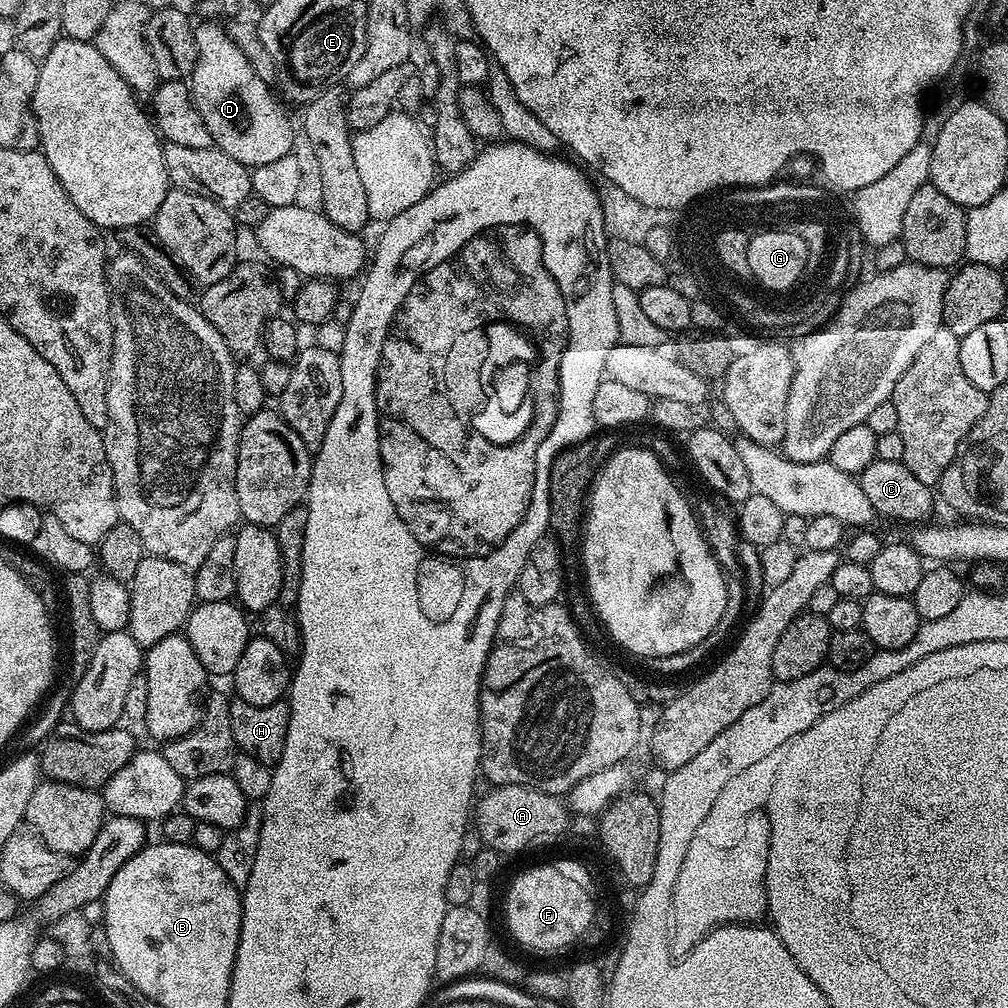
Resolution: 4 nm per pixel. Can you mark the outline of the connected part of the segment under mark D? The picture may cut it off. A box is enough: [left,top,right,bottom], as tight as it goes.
[190,23,293,169]

